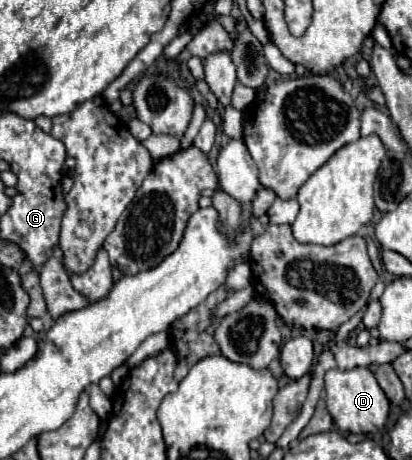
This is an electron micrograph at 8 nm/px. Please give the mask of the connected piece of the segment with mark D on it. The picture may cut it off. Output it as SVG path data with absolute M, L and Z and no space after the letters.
M368 368L328 370L324 374L324 392L326 392L326 410L330 412L338 430L352 434L370 434L384 428L390 414L390 402Z

